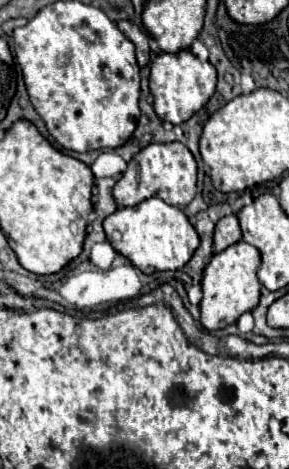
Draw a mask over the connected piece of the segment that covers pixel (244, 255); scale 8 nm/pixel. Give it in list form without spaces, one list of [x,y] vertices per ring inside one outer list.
[[[245,240],[229,246],[227,250],[215,254],[205,268],[201,286],[203,286],[203,300],[201,308],[201,325],[209,332],[223,330],[229,324],[235,324],[243,312],[251,312],[259,304],[261,284],[257,278],[257,268],[261,264],[259,250]]]

